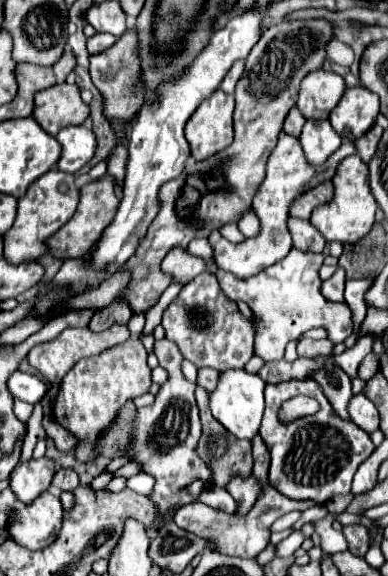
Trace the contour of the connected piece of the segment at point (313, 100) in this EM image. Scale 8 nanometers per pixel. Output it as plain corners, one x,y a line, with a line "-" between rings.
321,67
307,73
307,77
301,81
297,107
307,119
327,119
333,107
339,103
343,91
343,77

